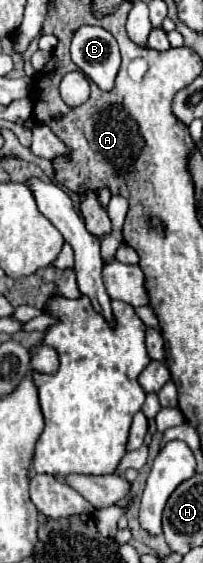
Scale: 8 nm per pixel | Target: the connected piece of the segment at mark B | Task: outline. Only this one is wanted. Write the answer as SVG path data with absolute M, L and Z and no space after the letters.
M83 26L75 32L71 58L89 76L99 90L111 92L121 66L117 40L101 26Z

